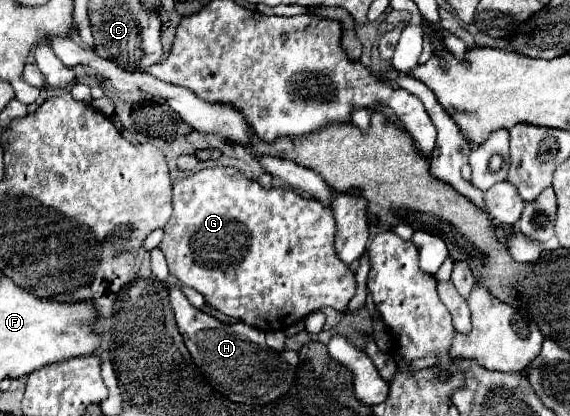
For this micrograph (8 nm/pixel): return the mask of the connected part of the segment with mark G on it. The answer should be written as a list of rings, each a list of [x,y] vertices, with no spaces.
[[[231,167],[201,169],[175,179],[173,215],[163,231],[165,235],[159,249],[165,255],[169,273],[175,275],[181,285],[199,291],[211,307],[263,331],[285,329],[321,307],[345,311],[357,291],[355,273],[349,265],[343,265],[335,253],[337,225],[331,207],[317,199],[299,197],[287,189],[263,189],[257,181],[235,173]]]

